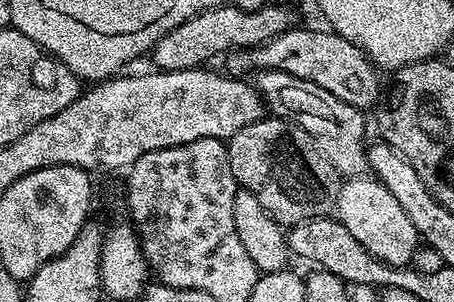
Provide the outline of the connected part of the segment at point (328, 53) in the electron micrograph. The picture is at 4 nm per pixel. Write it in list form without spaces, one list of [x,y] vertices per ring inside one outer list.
[[[296,25],[290,31],[273,37],[268,43],[261,44],[260,47],[244,47],[241,51],[230,52],[225,62],[228,67],[226,70],[235,77],[246,76],[246,71],[251,70],[284,71],[293,77],[313,81],[315,87],[325,89],[328,93],[333,93],[333,97],[341,97],[341,101],[360,109],[368,109],[367,107],[371,106],[374,108],[380,98],[381,75],[371,58],[357,45],[345,41],[345,37],[335,34],[330,29],[306,31],[302,25]]]

